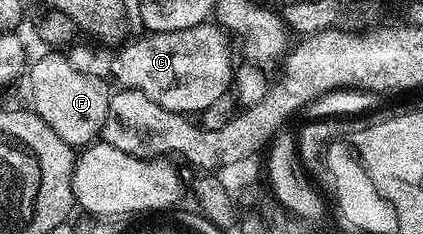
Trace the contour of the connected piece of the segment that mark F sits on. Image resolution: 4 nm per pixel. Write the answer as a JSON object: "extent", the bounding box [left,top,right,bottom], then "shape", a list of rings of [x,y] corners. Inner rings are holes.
{"extent":[27,53,110,148],"shape":[[[45,53],[27,70],[29,86],[33,89],[32,109],[52,128],[55,136],[71,147],[84,148],[98,141],[107,120],[110,83],[104,78],[83,75],[78,69],[71,68],[64,53]]]}

